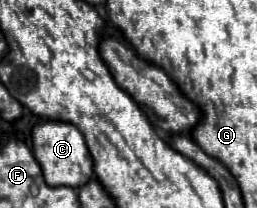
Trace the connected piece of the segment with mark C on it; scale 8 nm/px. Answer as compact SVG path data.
M43 121L33 127L33 155L37 157L45 181L51 187L67 185L67 187L81 187L93 177L93 157L85 145L81 131L73 123L65 121Z

